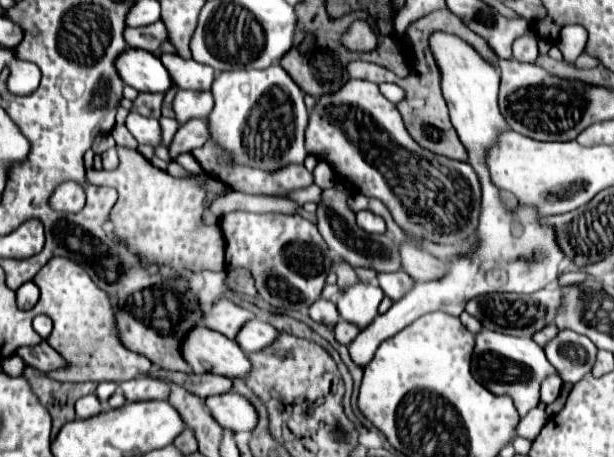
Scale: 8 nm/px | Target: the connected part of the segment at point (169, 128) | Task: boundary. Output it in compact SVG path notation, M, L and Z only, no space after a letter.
M160 118L160 126L162 126L162 132L164 132L164 146L168 146L170 142L172 142L172 138L174 138L174 134L176 134L176 130L178 130L178 122L174 120L174 118Z

